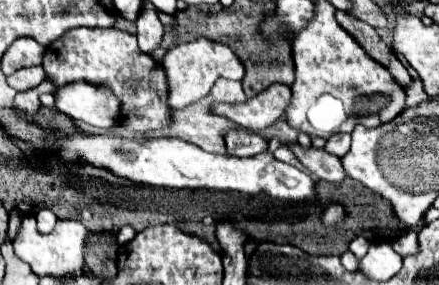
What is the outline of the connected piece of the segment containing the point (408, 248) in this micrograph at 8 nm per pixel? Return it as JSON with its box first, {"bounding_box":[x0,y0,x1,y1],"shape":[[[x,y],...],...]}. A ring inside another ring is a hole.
{"bounding_box":[393,231,419,257],"shape":[[[407,231],[405,235],[401,235],[401,239],[397,239],[397,241],[393,243],[393,249],[395,249],[399,255],[403,255],[403,257],[415,255],[415,253],[419,251],[419,245],[417,245],[417,233]]]}

